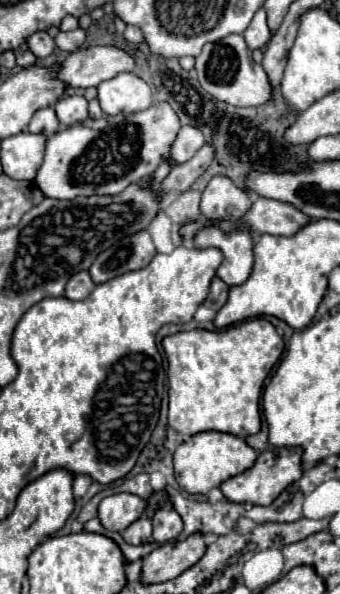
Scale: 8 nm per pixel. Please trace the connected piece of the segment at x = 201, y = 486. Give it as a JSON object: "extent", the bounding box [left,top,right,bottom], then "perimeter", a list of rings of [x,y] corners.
{"extent":[174,432,258,494],"perimeter":[[[198,432],[182,442],[174,452],[174,476],[180,488],[190,494],[208,494],[224,480],[248,470],[256,462],[258,454],[246,444],[246,440],[226,432]]]}

